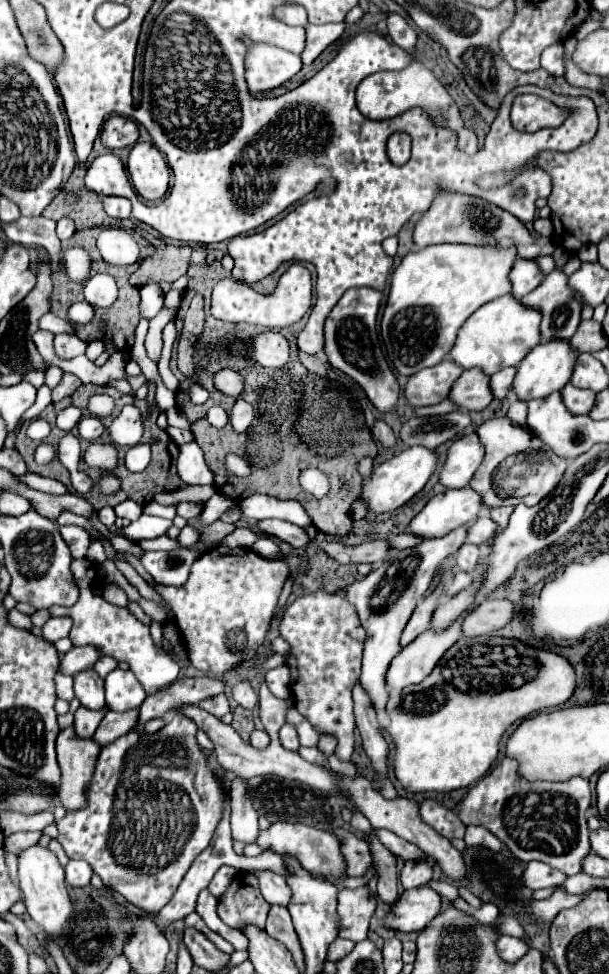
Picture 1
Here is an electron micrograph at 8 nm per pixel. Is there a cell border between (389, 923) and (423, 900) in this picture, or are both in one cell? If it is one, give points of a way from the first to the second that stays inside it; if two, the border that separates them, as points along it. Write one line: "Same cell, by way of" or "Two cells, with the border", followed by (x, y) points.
Same cell, by way of (417, 915)

